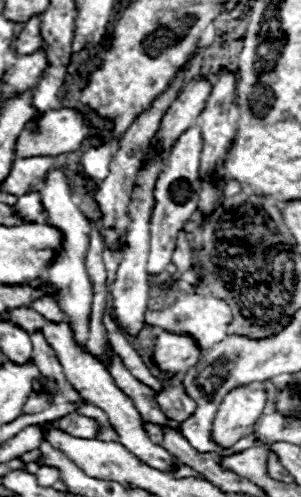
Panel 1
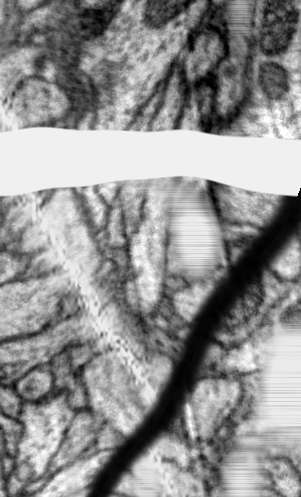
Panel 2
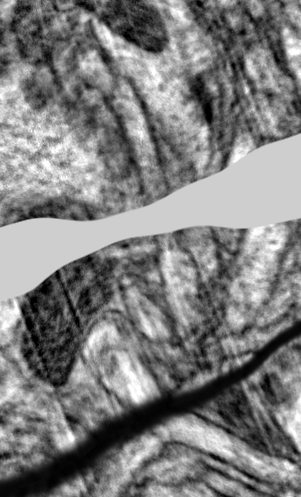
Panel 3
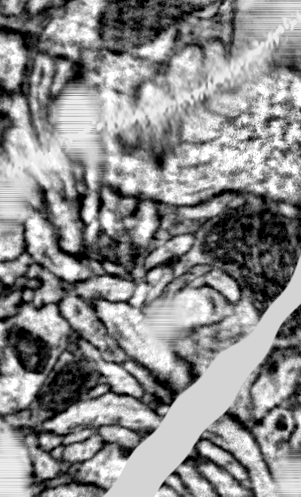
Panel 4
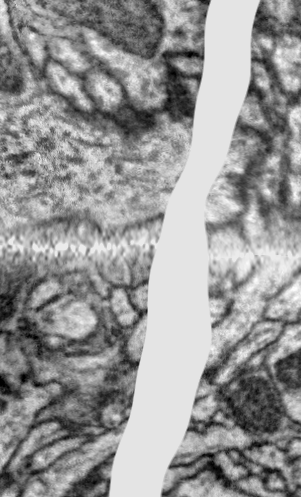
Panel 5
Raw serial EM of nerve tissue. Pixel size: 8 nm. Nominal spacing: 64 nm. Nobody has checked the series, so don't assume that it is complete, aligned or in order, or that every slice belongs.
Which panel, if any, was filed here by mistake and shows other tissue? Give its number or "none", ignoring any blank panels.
none

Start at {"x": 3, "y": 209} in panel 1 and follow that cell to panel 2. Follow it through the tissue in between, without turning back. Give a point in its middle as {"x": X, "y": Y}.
{"x": 8, "y": 267}

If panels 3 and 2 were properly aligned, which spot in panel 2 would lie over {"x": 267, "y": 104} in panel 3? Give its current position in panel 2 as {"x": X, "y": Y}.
{"x": 20, "y": 92}

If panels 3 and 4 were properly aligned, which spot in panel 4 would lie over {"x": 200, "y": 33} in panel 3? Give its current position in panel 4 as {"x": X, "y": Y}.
{"x": 68, "y": 29}

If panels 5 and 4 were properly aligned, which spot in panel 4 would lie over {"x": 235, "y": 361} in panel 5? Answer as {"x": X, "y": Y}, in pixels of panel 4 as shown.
{"x": 96, "y": 339}

